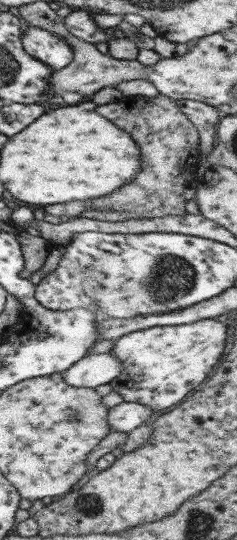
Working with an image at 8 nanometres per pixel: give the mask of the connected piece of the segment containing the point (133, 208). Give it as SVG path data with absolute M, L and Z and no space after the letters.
M158 94L153 98L134 96L120 98L114 103L98 106L97 112L103 114L119 128L127 130L136 140L141 150L141 169L124 190L116 196L96 198L84 204L86 210L116 210L118 212L137 212L144 219L184 214L184 189L194 178L194 166L198 163L198 134L192 122L174 106L166 96Z

